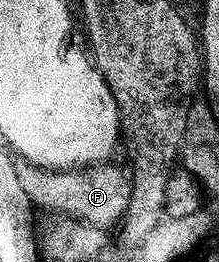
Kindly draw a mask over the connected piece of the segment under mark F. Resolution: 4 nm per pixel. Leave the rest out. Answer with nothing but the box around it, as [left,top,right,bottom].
[16,163,132,229]

